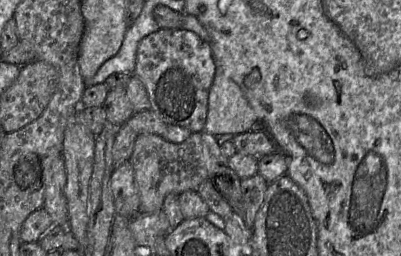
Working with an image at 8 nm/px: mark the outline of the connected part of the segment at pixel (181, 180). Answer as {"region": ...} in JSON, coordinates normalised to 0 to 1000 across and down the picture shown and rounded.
{"region":[[[479,520],[466,547],[441,563],[394,523],[342,527],[324,633],[349,762],[349,832],[404,820],[416,762],[494,746],[499,719],[521,695],[501,535],[501,520]]]}

